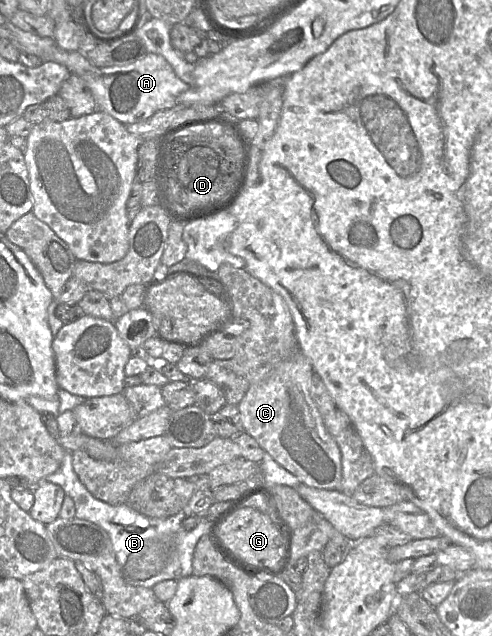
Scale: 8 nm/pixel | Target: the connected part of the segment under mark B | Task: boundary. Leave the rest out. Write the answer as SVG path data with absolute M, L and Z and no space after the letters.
M67 451L59 469L48 475L44 481L59 485L66 496L73 499L76 518L97 524L107 532L126 583L152 589L163 580L178 581L192 575L194 550L201 536L205 534L209 521L199 520L193 529L185 529L183 520L187 516L197 515L187 511L187 505L175 515L153 518L136 512L127 504L110 505L98 500L80 481L73 469L72 452Z

